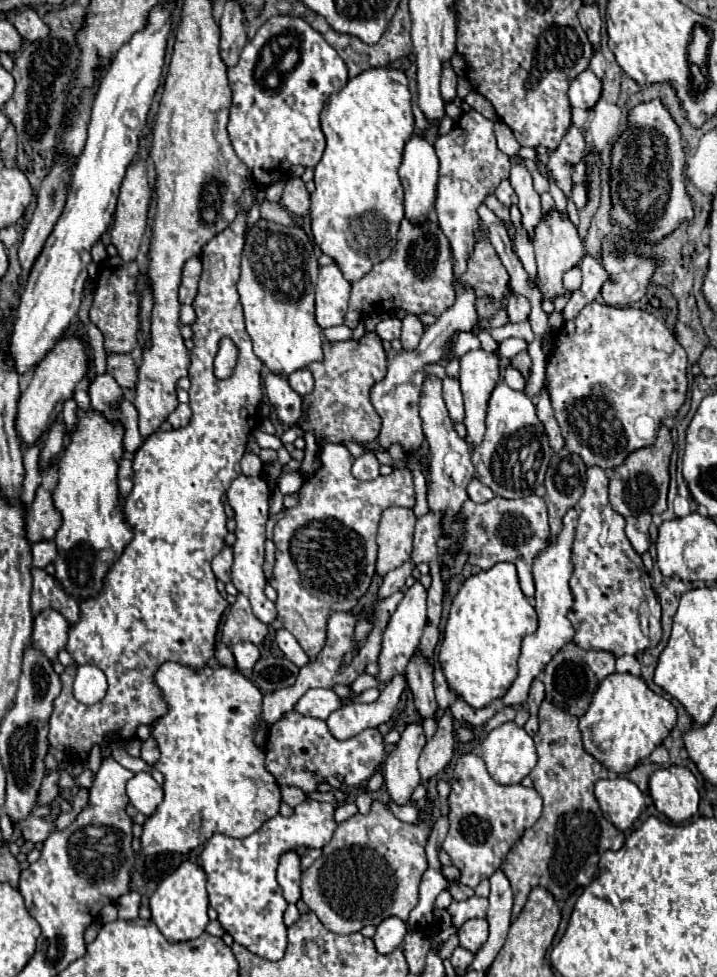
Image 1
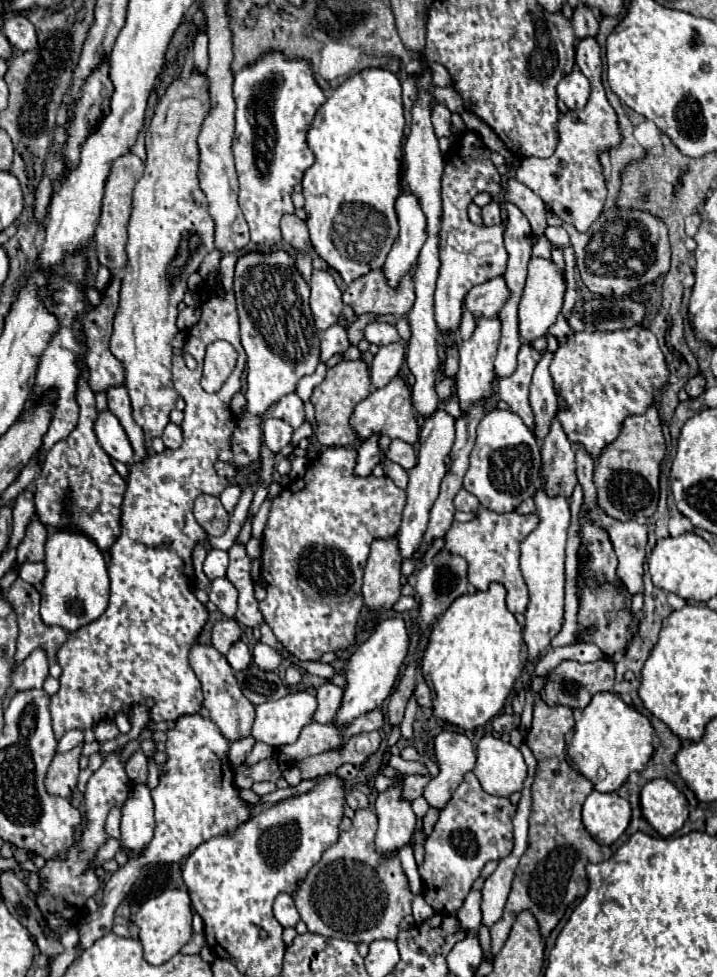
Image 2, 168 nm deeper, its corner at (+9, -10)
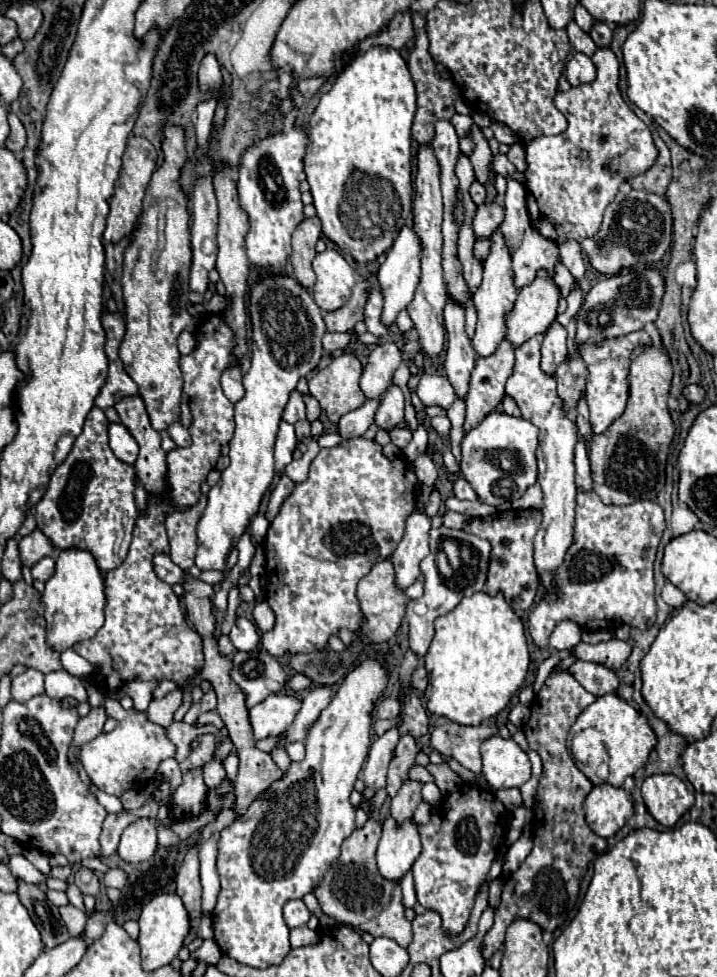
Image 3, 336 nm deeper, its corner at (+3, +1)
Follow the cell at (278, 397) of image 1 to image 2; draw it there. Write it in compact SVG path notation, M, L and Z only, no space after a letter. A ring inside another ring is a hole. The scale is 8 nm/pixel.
M265 419L265 445L277 455L285 445L291 443L293 427L281 419Z

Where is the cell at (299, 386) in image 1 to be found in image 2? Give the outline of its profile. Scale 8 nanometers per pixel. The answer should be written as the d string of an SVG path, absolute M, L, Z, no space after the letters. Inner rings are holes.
M289 393L283 399L279 399L271 409L267 410L264 418L275 417L287 421L293 429L297 429L305 421L305 411L303 411L303 401L299 399L297 393Z

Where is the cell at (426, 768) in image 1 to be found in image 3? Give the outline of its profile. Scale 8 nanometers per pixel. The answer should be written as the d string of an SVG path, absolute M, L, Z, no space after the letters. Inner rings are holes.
M405 780L397 796L391 800L391 816L397 822L403 822L413 816L415 808L421 804L421 788L423 782L417 780Z

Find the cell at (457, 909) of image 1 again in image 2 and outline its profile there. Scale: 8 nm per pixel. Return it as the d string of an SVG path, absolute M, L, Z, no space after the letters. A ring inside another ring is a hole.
M471 891L455 917L461 919L463 927L477 929L481 925L481 891Z

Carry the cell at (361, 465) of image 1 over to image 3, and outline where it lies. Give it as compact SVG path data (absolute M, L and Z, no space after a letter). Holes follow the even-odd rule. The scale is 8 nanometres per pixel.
M391 384L381 400L377 414L375 414L377 428L391 432L403 420L403 406L405 406L405 396L403 396L401 388Z

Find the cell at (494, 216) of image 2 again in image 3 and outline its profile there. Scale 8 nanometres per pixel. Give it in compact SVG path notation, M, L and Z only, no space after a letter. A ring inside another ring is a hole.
M499 200L493 202L485 202L481 206L477 206L475 218L473 218L473 230L475 236L483 238L483 236L491 236L491 232L503 222L503 204Z

